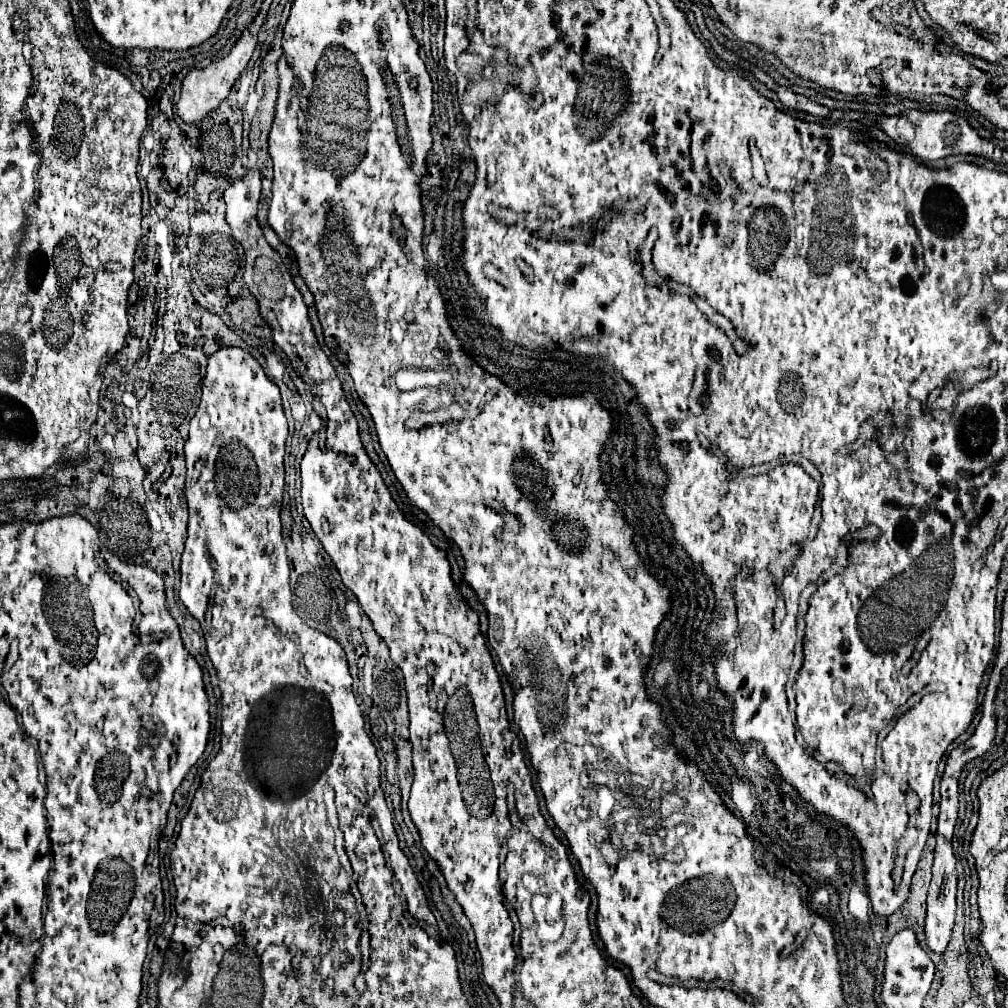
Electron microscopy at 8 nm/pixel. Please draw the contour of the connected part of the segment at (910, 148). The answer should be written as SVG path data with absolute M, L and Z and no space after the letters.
M911 110L901 116L883 116L879 118L879 128L891 136L897 144L901 144L909 154L919 156L923 160L939 160L951 154L973 154L987 160L999 162L1003 150L993 146L991 142L979 138L979 134L969 126L969 122L953 112L919 112Z

